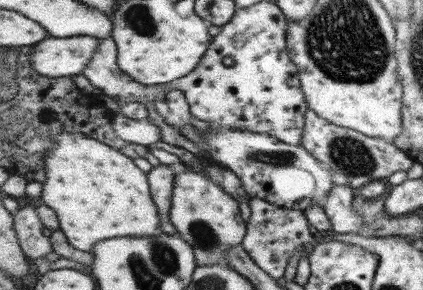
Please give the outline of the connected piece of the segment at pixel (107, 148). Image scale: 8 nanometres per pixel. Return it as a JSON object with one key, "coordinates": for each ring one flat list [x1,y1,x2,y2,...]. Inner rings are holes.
{"coordinates":[[61,132,59,135,55,136,55,141,56,144,54,145,54,148,51,148,44,157,47,178,42,183,42,193,40,195,40,199,45,205,52,207,57,212,60,229,77,249,92,253,94,250,94,245,106,239,129,236,154,236,159,235,162,232,162,223,160,222,159,210,151,193,150,177,146,172,143,172,137,164,135,164,133,158,125,155,122,151,119,151,114,147,111,147,110,144,105,145,105,143,97,141,97,139,86,137,83,132]]}

